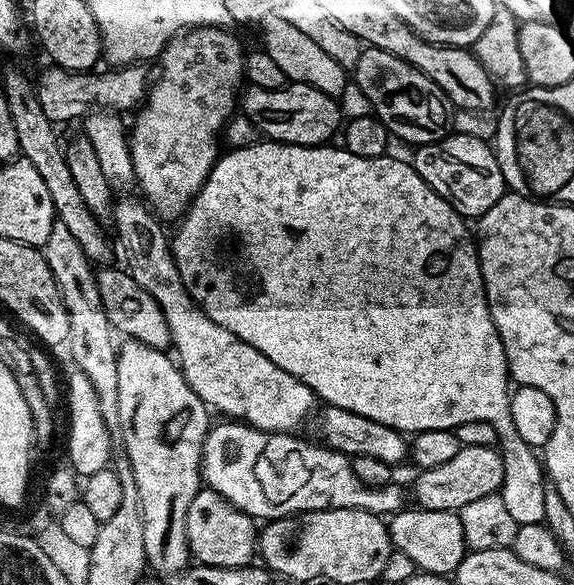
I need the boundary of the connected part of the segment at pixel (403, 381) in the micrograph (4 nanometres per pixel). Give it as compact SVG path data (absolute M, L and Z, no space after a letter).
M254 142L245 147L234 147L232 150L226 151L226 156L225 153L218 155L216 162L213 164L213 169L209 171L205 184L198 188L196 195L189 201L183 219L176 225L176 227L178 226L177 237L172 237L171 240L173 260L177 263L179 278L183 282L183 286L189 292L189 296L194 303L205 313L205 316L211 318L211 322L217 322L219 326L223 326L235 333L243 342L255 346L255 350L259 350L264 356L271 358L271 362L275 362L275 366L279 366L279 370L287 370L287 374L291 374L296 380L306 384L318 401L337 406L343 410L351 410L355 414L361 414L363 418L369 418L383 426L394 428L396 432L402 434L416 434L423 430L443 430L444 428L455 430L463 422L471 422L472 420L491 422L491 426L495 426L497 431L497 444L505 463L505 481L501 483L499 494L503 498L503 506L507 506L507 514L511 514L511 518L515 518L515 522L518 525L544 524L543 490L547 483L547 473L542 461L539 459L538 453L531 446L527 446L527 442L523 442L523 438L519 438L519 430L515 430L515 422L511 422L511 406L509 405L511 377L509 375L509 367L505 362L505 352L502 350L497 328L494 327L493 319L489 313L489 304L485 301L485 286L481 282L481 265L477 263L477 250L474 241L471 239L471 236L469 240L469 232L465 229L466 221L444 198L439 194L435 194L435 190L431 190L431 186L427 186L427 182L423 182L423 178L419 178L419 174L414 170L412 163L408 159L396 160L392 154L376 156L375 158L363 158L362 156L351 154L343 146L337 146L337 148L329 147L333 146Z

